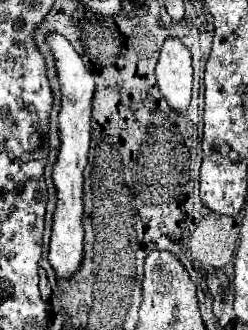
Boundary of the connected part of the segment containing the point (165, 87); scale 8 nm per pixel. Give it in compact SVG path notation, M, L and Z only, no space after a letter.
M169 37L163 43L155 75L161 95L169 103L169 107L175 113L185 113L191 103L193 67L189 49L177 37Z

